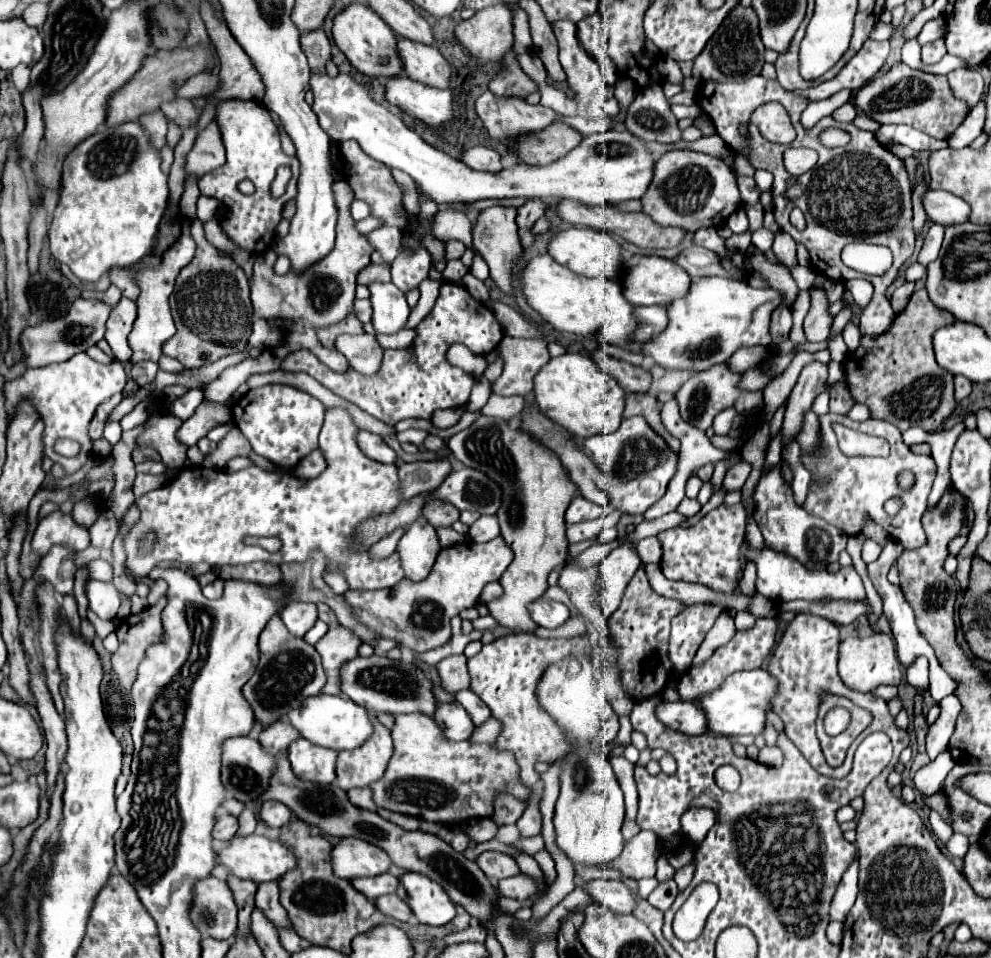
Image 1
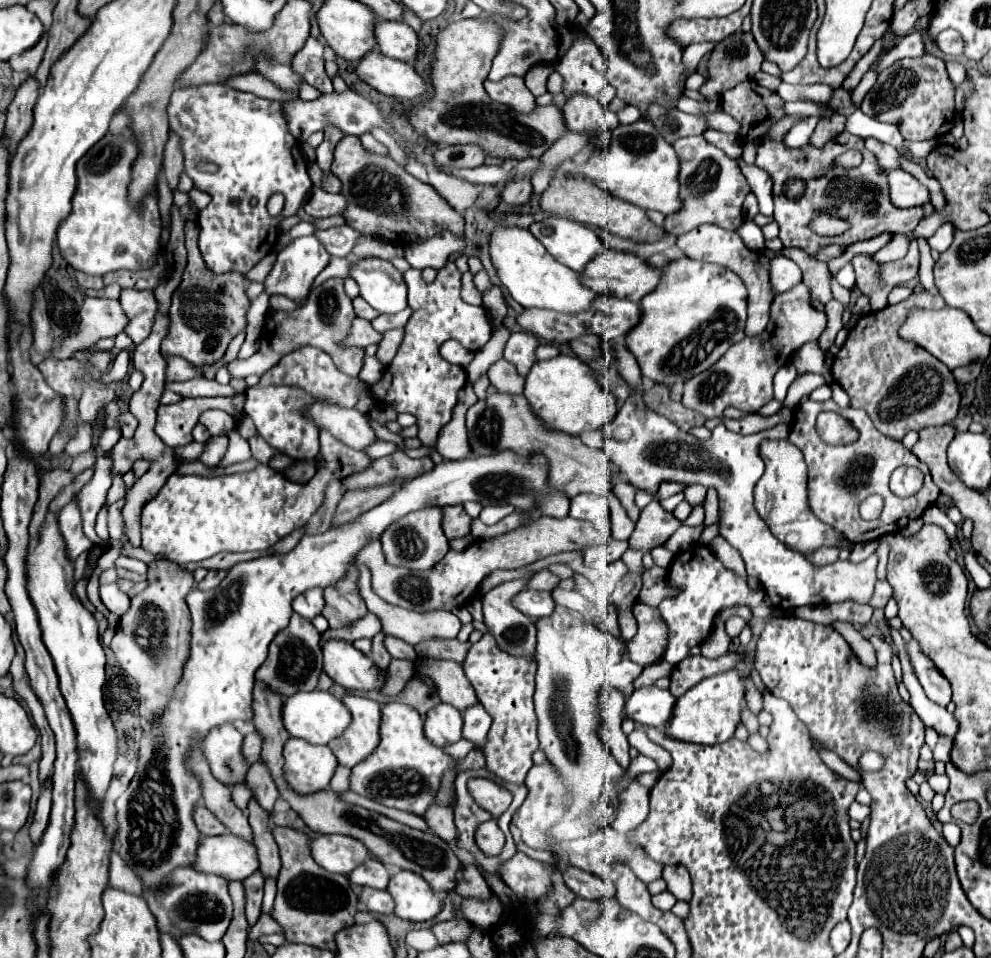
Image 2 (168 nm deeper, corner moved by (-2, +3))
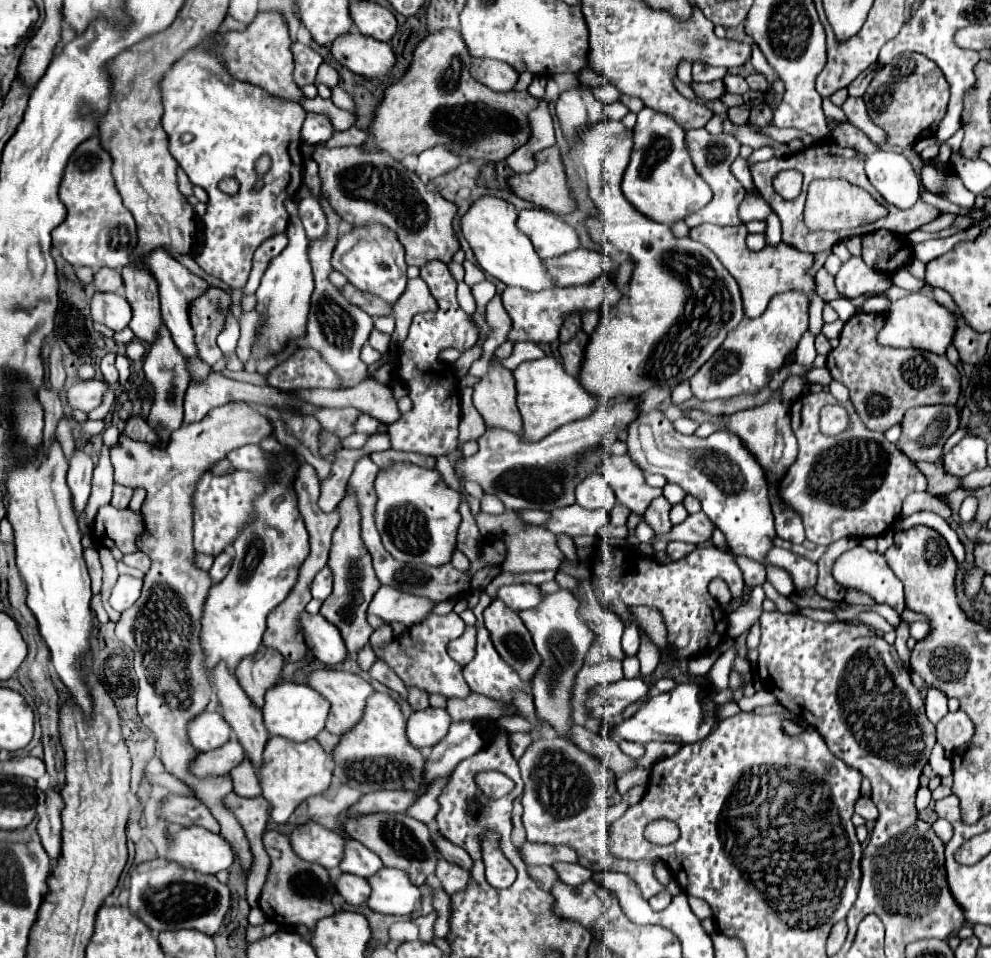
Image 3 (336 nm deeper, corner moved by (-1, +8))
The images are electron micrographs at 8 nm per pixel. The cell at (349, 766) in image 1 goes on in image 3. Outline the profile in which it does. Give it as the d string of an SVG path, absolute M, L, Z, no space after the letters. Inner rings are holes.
M313 670L307 674L307 684L329 700L329 716L325 728L335 736L345 734L363 714L363 706L373 688L357 674L343 670Z

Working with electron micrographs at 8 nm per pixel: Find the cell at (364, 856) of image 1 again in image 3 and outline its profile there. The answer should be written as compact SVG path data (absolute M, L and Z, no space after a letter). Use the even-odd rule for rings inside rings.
M317 822L297 826L291 832L289 842L299 858L321 864L327 870L337 868L343 858L343 836L339 832L327 830Z

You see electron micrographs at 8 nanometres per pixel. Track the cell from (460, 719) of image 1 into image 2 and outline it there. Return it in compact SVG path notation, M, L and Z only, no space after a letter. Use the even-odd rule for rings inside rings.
M440 703L426 713L424 733L436 747L446 747L446 743L452 745L462 739L462 725L462 713L448 703Z

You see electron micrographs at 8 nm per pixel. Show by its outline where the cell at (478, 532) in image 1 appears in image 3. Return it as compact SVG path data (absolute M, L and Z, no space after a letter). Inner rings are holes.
M483 494L483 498L481 498L481 510L487 512L487 514L503 514L505 506L493 494Z

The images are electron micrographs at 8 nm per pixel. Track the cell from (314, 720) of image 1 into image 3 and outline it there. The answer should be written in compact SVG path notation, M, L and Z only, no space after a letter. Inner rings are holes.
M289 682L267 690L261 712L263 712L263 724L271 736L283 736L293 742L305 742L309 738L315 738L325 728L329 702L309 686Z

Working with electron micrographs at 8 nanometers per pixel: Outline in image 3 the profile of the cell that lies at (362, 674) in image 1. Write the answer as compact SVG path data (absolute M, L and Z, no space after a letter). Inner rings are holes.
M303 612L299 616L299 624L303 628L305 644L317 660L321 660L327 666L335 666L347 658L347 648L343 646L339 630L333 624L329 624L323 616Z

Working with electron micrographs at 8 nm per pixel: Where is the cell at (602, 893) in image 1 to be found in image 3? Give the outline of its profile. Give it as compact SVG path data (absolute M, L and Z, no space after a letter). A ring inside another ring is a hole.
M555 862L555 864L553 864L553 870L555 870L557 876L559 876L565 884L569 884L569 886L579 886L579 884L583 884L583 882L587 882L587 880L593 878L593 872L587 870L587 868L583 868L581 864Z

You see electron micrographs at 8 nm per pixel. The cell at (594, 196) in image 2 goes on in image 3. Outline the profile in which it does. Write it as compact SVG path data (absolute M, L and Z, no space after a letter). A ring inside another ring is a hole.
M549 146L539 152L537 166L527 174L515 174L507 178L507 184L515 196L555 214L571 212L575 204L567 188L567 178L557 146Z

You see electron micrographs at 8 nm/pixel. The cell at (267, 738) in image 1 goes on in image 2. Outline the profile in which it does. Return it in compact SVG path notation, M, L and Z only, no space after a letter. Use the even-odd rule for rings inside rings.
M254 731L254 733L248 733L244 737L244 755L250 763L258 763L260 761L260 753L262 753L262 745L264 745L264 737Z

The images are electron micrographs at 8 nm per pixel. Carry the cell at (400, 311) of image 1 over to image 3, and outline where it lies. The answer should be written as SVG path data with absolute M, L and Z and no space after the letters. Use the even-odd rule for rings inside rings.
M371 222L365 226L353 226L349 232L345 232L337 240L337 246L331 256L331 266L337 272L341 272L359 290L371 292L387 300L389 304L397 302L397 298L403 294L405 284L407 284L407 276L405 276L407 264L405 264L403 244L399 242L397 234L391 228L379 222Z

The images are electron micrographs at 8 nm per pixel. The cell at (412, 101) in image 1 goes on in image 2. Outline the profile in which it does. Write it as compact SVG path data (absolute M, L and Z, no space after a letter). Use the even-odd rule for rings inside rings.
M378 49L368 55L368 59L360 61L356 71L358 77L376 91L402 101L418 101L428 91L426 81L412 65L400 63L398 59L388 59L386 55L380 55Z

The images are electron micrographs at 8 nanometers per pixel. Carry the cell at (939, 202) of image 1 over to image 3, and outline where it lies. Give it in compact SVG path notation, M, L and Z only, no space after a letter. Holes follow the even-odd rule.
M879 150L867 154L865 174L881 196L901 210L911 208L919 200L919 176L899 152Z

